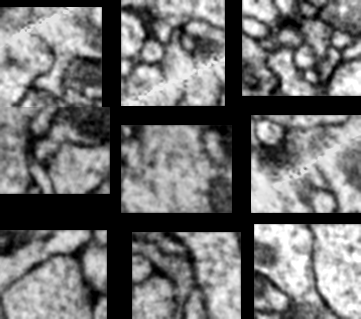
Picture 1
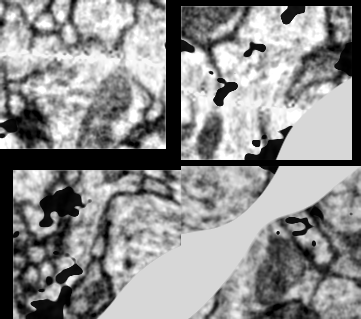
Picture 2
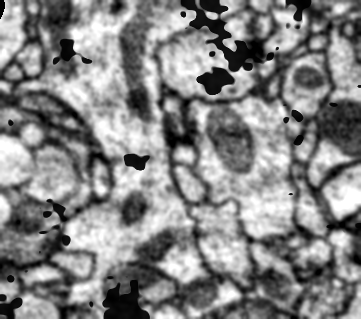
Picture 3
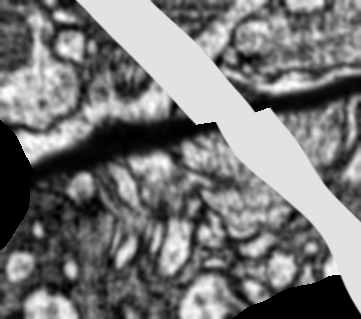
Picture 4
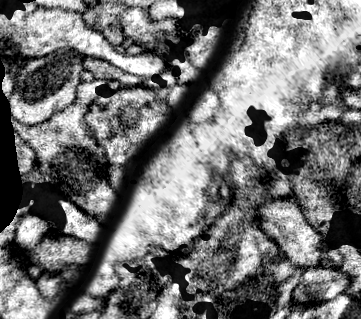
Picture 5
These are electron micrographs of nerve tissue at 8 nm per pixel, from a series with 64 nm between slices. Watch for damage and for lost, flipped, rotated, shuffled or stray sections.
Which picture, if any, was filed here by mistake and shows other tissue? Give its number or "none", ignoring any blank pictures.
4

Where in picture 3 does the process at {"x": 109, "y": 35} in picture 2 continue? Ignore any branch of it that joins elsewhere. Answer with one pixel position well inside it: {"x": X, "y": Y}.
{"x": 263, "y": 25}

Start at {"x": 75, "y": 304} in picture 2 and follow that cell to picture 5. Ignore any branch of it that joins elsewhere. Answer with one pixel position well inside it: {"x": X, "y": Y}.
{"x": 128, "y": 306}

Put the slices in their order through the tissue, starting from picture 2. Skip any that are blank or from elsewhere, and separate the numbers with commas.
2, 1, 3, 5

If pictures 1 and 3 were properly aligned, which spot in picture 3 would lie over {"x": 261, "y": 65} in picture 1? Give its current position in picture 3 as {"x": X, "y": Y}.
{"x": 288, "y": 276}

